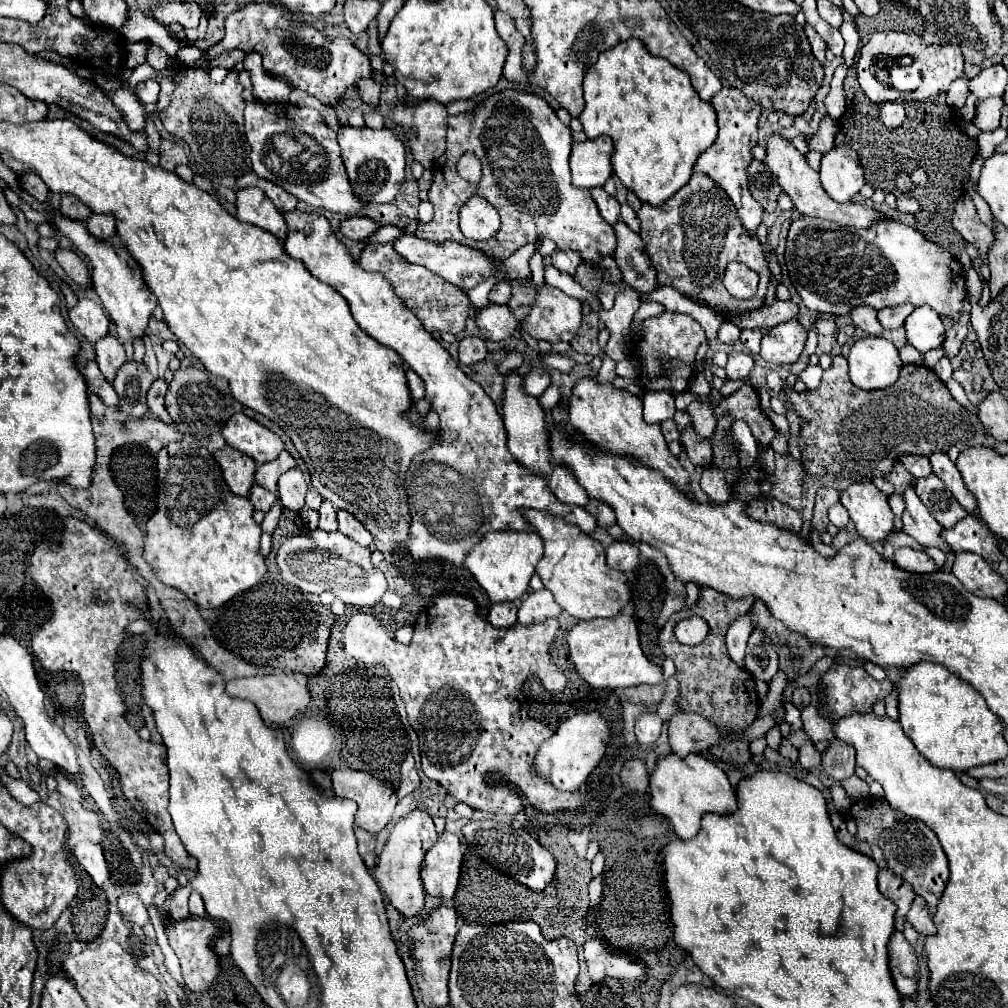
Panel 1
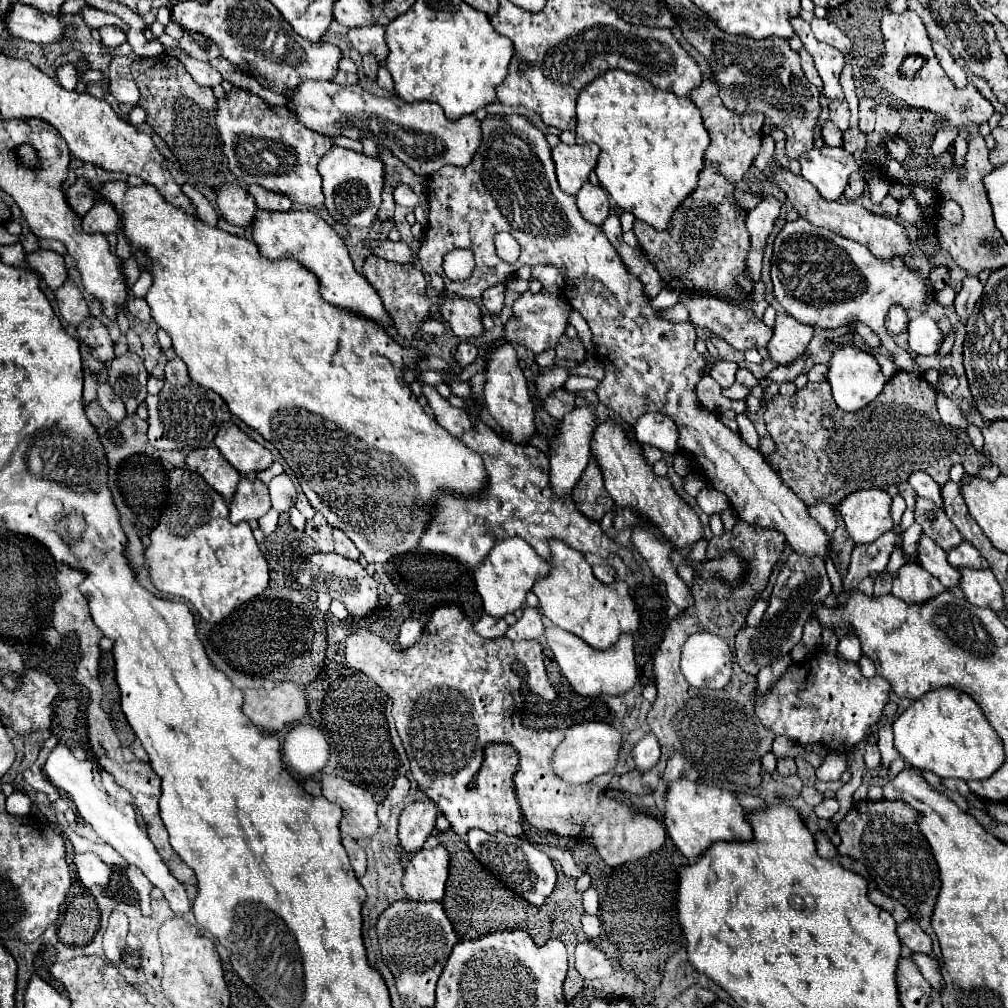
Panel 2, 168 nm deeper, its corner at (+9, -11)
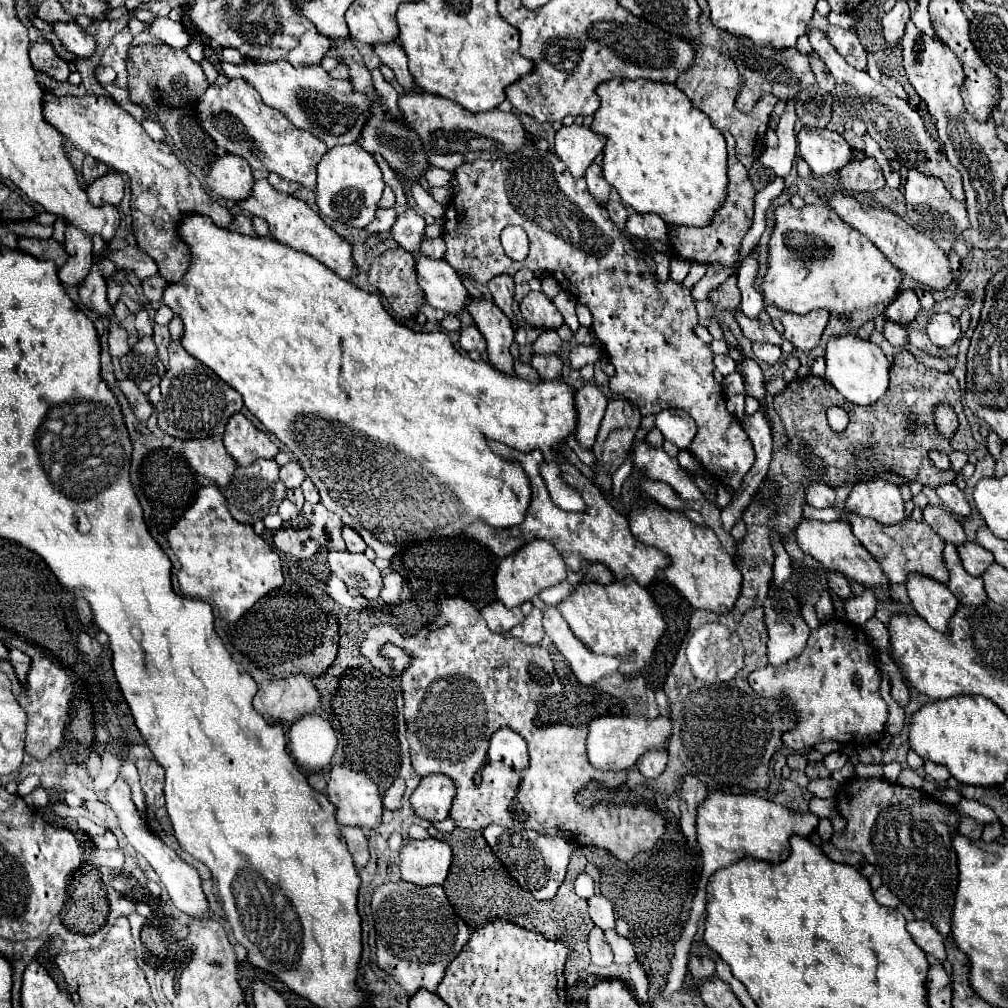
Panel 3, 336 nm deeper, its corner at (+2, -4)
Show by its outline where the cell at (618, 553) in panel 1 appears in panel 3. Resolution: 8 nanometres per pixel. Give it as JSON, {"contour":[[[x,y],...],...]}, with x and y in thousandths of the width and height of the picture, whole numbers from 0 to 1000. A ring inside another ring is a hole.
{"contour":[[[591,558],[581,567],[579,575],[589,575],[589,577],[595,577],[595,579],[605,579],[605,577],[609,577],[609,569],[603,565],[603,562],[599,562],[597,558]]]}

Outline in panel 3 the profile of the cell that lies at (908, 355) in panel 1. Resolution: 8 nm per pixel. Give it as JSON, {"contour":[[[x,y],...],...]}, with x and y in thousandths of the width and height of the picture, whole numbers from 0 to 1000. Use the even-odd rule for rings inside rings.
{"contour":[[[808,202],[798,206],[772,204],[770,226],[762,240],[762,268],[758,272],[756,290],[758,300],[770,302],[776,308],[800,312],[812,306],[819,306],[825,312],[843,312],[847,308],[859,308],[867,304],[885,302],[895,286],[895,268],[883,262],[877,252],[865,244],[865,240],[835,220],[823,206]]]}

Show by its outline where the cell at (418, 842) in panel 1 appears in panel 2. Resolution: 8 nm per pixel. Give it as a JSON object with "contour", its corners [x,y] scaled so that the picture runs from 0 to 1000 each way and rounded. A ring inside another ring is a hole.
{"contour":[[[428,793],[410,795],[398,805],[396,811],[396,832],[398,832],[398,844],[410,846],[420,840],[422,832],[432,822],[432,813],[436,809],[434,799]]]}

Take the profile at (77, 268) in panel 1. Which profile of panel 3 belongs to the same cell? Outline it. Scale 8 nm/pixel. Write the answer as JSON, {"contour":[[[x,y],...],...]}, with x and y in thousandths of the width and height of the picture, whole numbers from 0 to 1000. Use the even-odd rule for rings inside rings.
{"contour":[[[20,236],[18,238],[20,248],[28,250],[30,254],[38,258],[52,258],[58,266],[62,266],[67,260],[67,252],[60,240],[54,240],[54,236],[38,238],[38,236]]]}

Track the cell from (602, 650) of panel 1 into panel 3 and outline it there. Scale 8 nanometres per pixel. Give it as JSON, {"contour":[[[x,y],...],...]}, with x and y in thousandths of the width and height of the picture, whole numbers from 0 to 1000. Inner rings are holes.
{"contour":[[[544,603],[540,607],[540,625],[556,649],[565,657],[573,677],[585,681],[591,675],[613,667],[617,655],[613,651],[593,651],[581,645],[581,641],[569,631],[552,603]]]}

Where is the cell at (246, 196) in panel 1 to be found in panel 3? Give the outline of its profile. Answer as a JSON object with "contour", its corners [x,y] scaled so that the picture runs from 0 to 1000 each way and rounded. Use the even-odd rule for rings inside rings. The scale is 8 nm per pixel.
{"contour":[[[224,153],[212,161],[206,173],[206,185],[228,200],[244,198],[252,185],[252,175],[242,157]]]}

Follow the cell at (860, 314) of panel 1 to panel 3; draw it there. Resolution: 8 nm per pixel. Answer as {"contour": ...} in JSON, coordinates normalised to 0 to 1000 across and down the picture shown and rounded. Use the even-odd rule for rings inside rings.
{"contour":[[[879,319],[877,321],[877,335],[885,341],[885,343],[899,343],[899,327],[891,321],[885,321],[885,319]]]}

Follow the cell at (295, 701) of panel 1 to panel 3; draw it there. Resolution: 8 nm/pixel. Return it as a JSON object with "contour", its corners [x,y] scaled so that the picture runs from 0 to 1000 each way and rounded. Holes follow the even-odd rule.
{"contour":[[[296,669],[282,675],[258,679],[252,690],[252,704],[262,712],[274,716],[292,716],[298,710],[310,706],[317,696],[317,688],[310,675]]]}

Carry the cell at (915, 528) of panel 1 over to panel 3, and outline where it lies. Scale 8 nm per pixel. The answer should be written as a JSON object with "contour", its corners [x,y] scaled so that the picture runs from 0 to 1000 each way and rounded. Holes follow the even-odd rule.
{"contour":[[[938,540],[937,548],[935,548],[937,560],[942,567],[942,575],[940,575],[940,583],[944,585],[944,589],[950,593],[952,599],[964,599],[964,601],[972,601],[978,595],[978,587],[974,581],[974,575],[968,571],[962,571],[950,552],[950,546],[946,540]]]}

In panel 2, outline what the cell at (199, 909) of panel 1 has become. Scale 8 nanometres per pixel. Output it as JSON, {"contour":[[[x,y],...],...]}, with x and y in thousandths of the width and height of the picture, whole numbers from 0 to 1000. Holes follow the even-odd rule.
{"contour":[[[55,741],[55,743],[51,745],[51,749],[47,751],[47,757],[45,757],[43,765],[47,767],[49,775],[51,775],[55,781],[59,781],[59,783],[63,783],[64,787],[68,787],[68,791],[72,793],[72,797],[74,797],[78,809],[84,813],[84,816],[88,816],[88,818],[94,822],[94,826],[96,826],[104,836],[108,836],[120,850],[124,850],[126,856],[138,860],[138,862],[144,866],[144,870],[146,870],[155,881],[162,885],[166,896],[168,896],[168,900],[170,900],[170,904],[172,904],[174,908],[184,908],[184,906],[189,904],[189,896],[188,896],[188,892],[186,892],[183,879],[170,868],[168,860],[160,854],[160,848],[156,846],[154,838],[148,834],[146,824],[138,820],[138,816],[136,816],[136,813],[134,813],[134,805],[132,805],[130,799],[118,797],[118,795],[116,795],[114,791],[110,791],[106,785],[98,783],[98,781],[94,779],[94,775],[92,775],[92,769],[86,765],[86,761],[84,761],[84,759],[70,747],[70,743],[66,743],[66,741]]]}

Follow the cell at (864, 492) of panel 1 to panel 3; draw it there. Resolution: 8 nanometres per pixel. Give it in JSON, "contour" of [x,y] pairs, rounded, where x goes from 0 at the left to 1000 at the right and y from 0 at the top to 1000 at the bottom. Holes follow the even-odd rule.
{"contour":[[[869,474],[863,478],[853,478],[845,484],[837,510],[867,514],[877,522],[885,522],[897,516],[897,496],[889,480]]]}

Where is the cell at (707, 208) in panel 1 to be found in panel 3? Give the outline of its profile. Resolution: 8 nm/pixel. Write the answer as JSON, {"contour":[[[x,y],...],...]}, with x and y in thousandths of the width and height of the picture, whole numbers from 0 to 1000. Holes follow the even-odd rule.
{"contour":[[[718,133],[722,143],[722,187],[720,187],[720,198],[718,202],[708,210],[702,224],[696,226],[679,226],[663,222],[663,244],[667,254],[673,254],[683,260],[694,260],[694,262],[714,262],[718,266],[726,266],[732,260],[736,236],[746,224],[748,214],[748,192],[742,179],[742,169],[734,163],[730,149],[728,149],[728,137],[724,133]]]}

